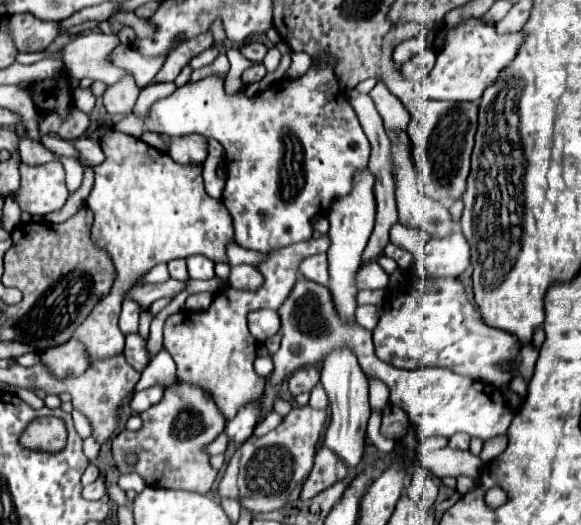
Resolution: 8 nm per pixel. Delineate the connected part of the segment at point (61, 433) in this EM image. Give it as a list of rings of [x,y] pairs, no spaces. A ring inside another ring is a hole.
[[[43,417],[35,419],[31,427],[21,435],[23,447],[33,447],[39,451],[61,451],[67,441],[67,431],[61,419]]]

